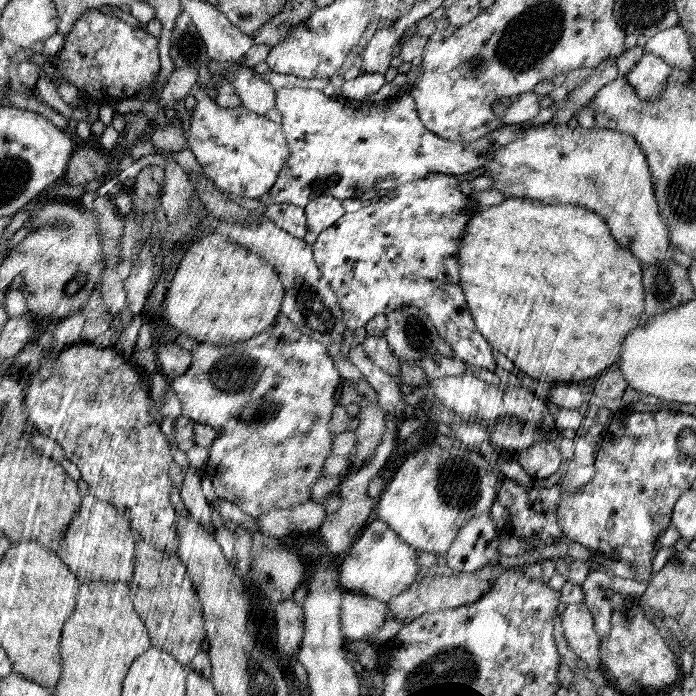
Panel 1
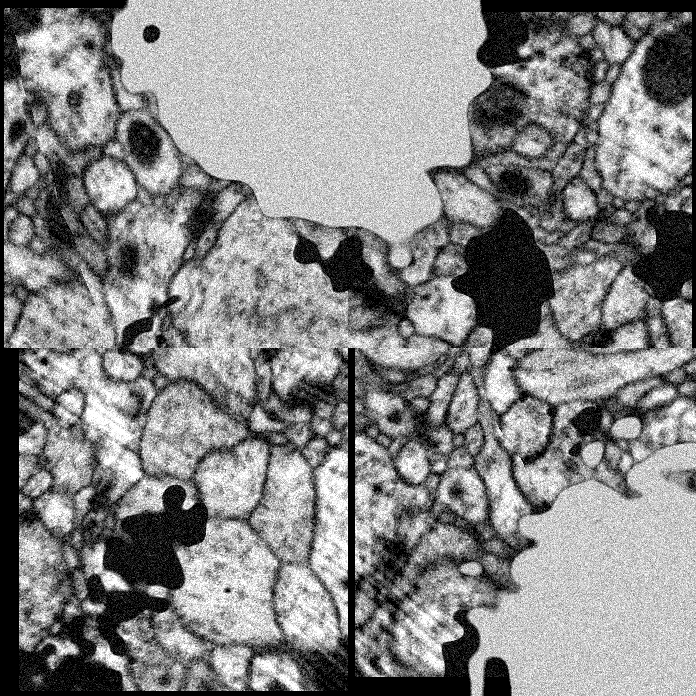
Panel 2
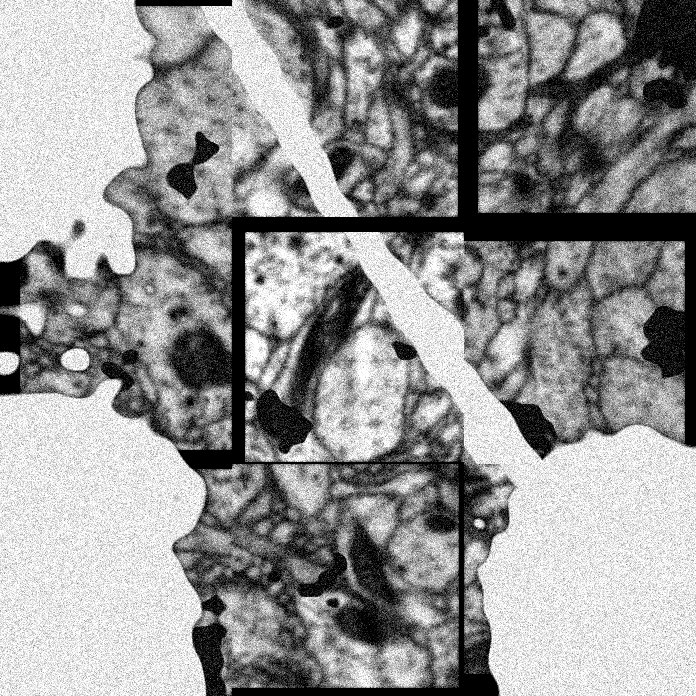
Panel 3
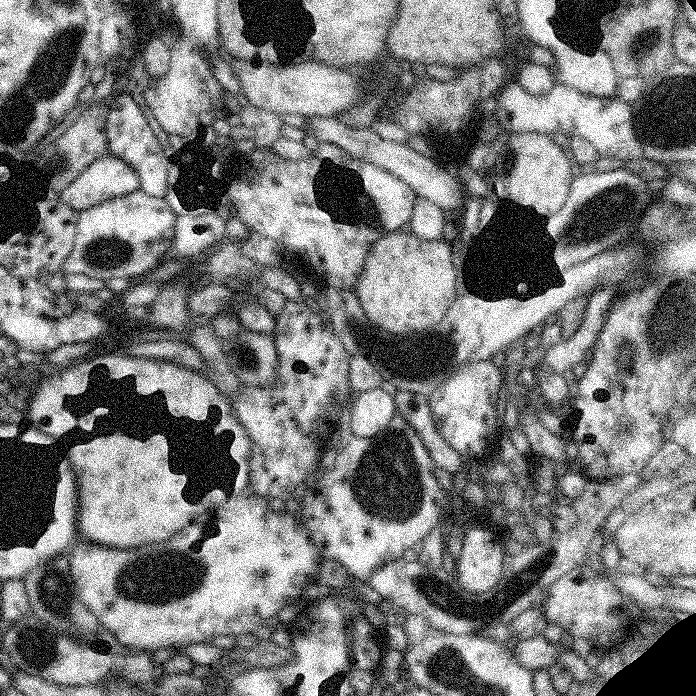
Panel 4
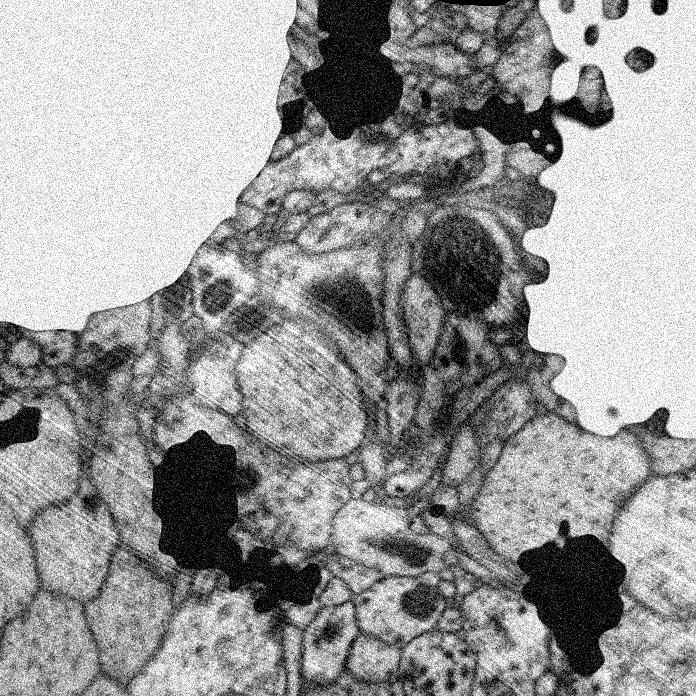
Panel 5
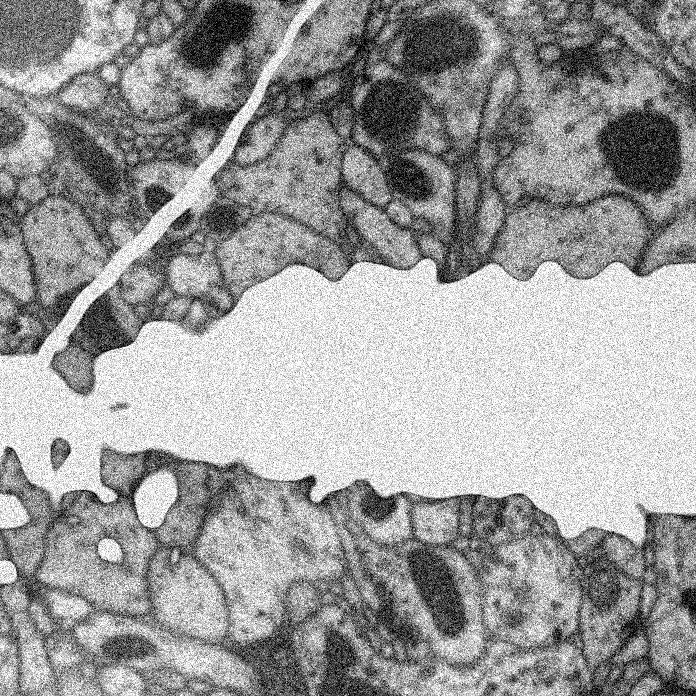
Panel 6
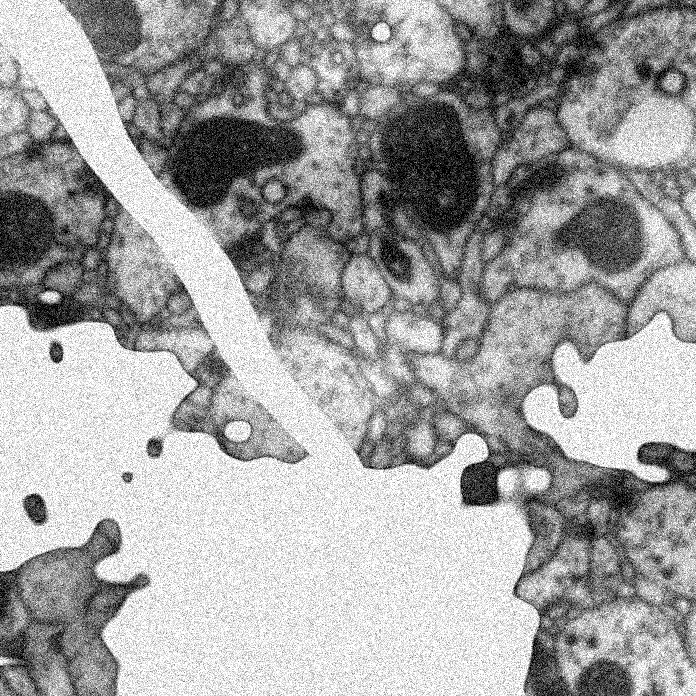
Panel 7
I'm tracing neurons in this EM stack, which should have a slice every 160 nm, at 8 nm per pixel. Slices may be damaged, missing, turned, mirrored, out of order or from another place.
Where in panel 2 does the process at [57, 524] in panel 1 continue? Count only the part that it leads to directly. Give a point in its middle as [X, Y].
[182, 427]

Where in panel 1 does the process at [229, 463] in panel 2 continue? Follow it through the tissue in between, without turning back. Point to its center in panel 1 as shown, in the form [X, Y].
[101, 545]

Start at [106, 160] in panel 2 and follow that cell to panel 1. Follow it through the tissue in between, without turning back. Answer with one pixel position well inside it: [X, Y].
[322, 213]

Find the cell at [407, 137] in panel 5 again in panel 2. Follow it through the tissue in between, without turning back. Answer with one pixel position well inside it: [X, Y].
[667, 106]

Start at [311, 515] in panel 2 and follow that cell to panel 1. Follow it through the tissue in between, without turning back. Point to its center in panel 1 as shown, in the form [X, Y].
[164, 592]

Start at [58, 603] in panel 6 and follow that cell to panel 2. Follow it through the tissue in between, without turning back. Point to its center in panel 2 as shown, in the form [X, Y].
[233, 661]

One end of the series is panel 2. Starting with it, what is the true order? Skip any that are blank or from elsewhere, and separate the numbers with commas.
2, 7, 6, 5, 4, 3, 1

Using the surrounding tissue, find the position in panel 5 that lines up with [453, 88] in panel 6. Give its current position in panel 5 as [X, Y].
[525, 268]

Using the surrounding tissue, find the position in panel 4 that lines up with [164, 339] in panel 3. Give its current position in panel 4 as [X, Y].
[376, 526]

